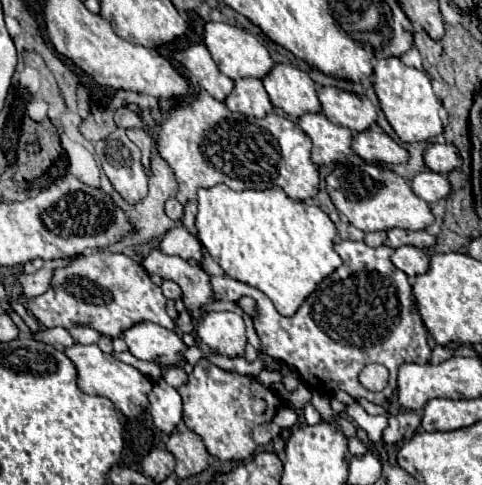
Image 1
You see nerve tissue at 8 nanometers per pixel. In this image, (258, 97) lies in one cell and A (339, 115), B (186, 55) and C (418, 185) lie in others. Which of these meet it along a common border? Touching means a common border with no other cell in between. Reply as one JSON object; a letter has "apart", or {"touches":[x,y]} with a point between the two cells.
{"A":"apart","B":{"touches":[230,91]},"C":"apart"}

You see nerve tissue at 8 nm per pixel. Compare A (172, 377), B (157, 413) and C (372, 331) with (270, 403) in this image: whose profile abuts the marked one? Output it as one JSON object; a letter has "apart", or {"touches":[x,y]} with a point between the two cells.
{"A":{"touches":[184,384]},"B":{"touches":[182,402]},"C":{"touches":[305,384]}}

